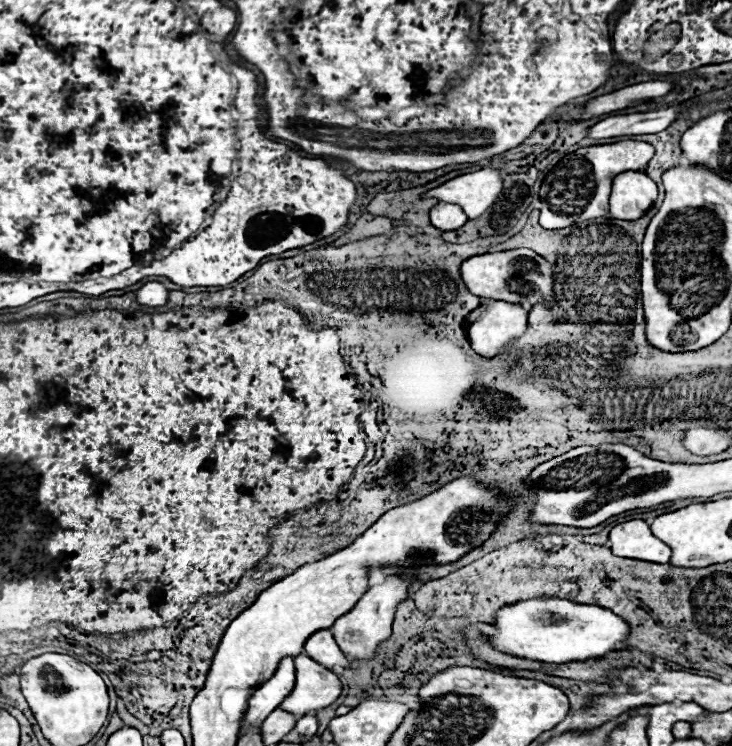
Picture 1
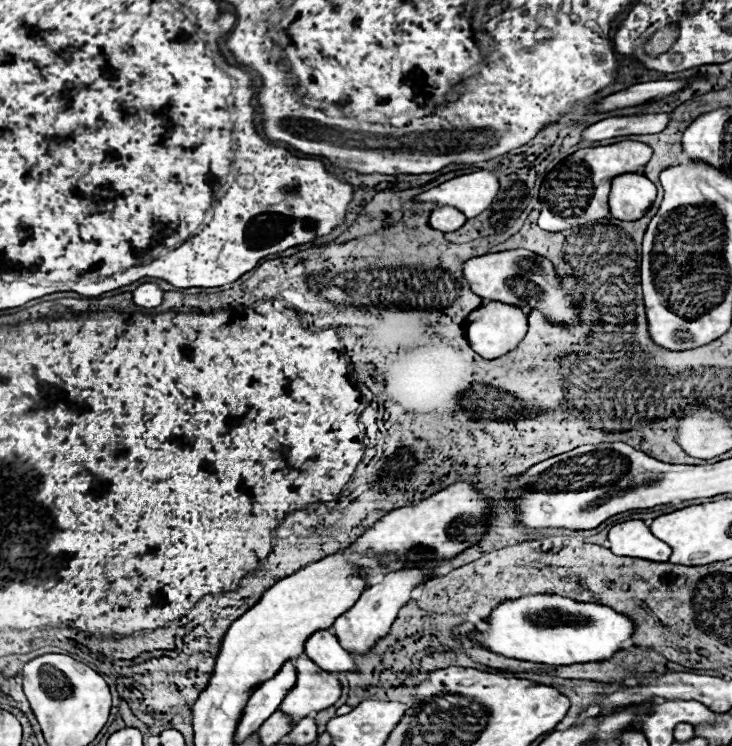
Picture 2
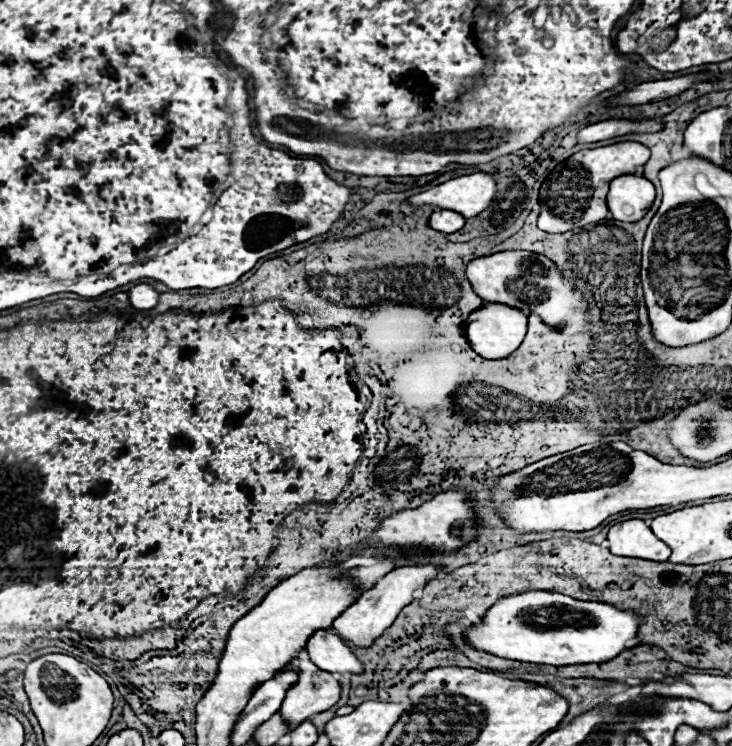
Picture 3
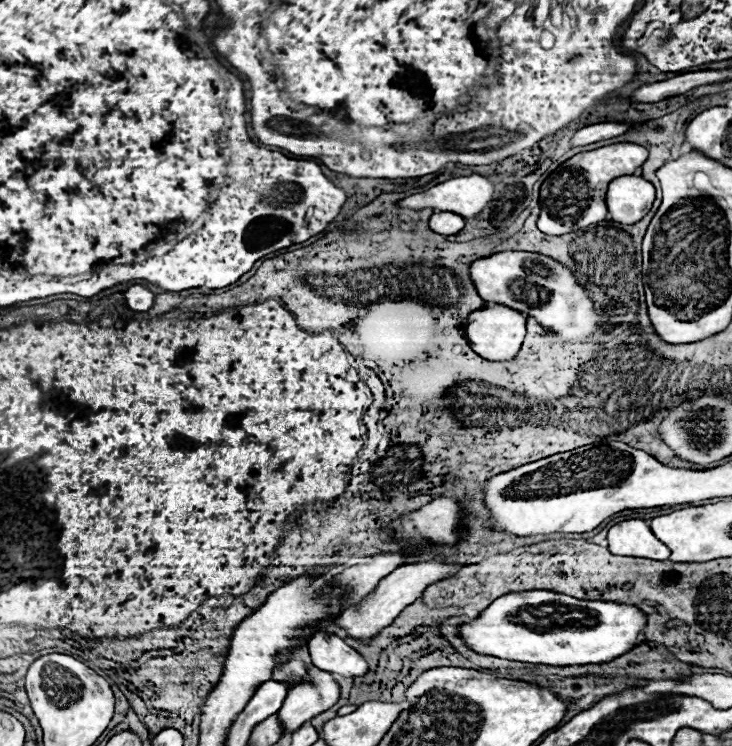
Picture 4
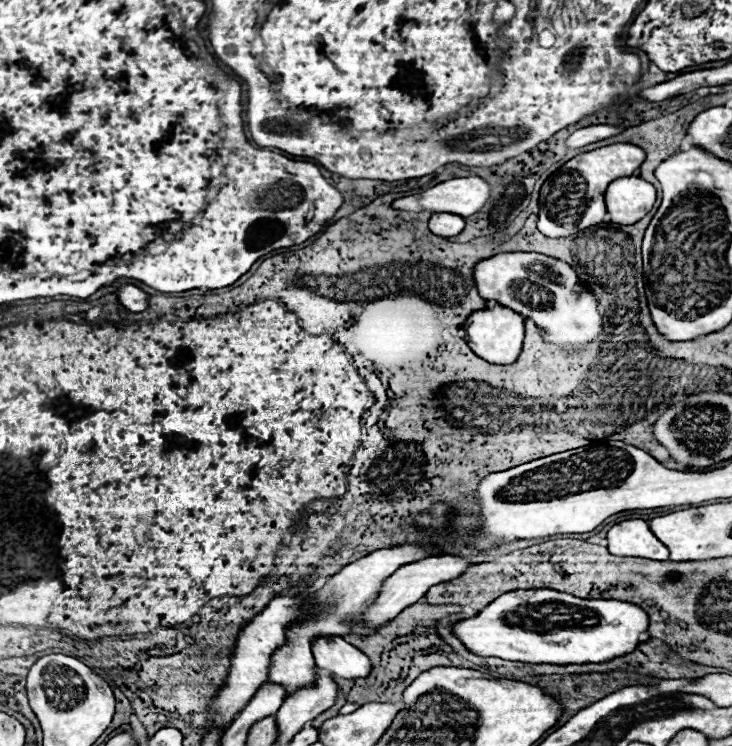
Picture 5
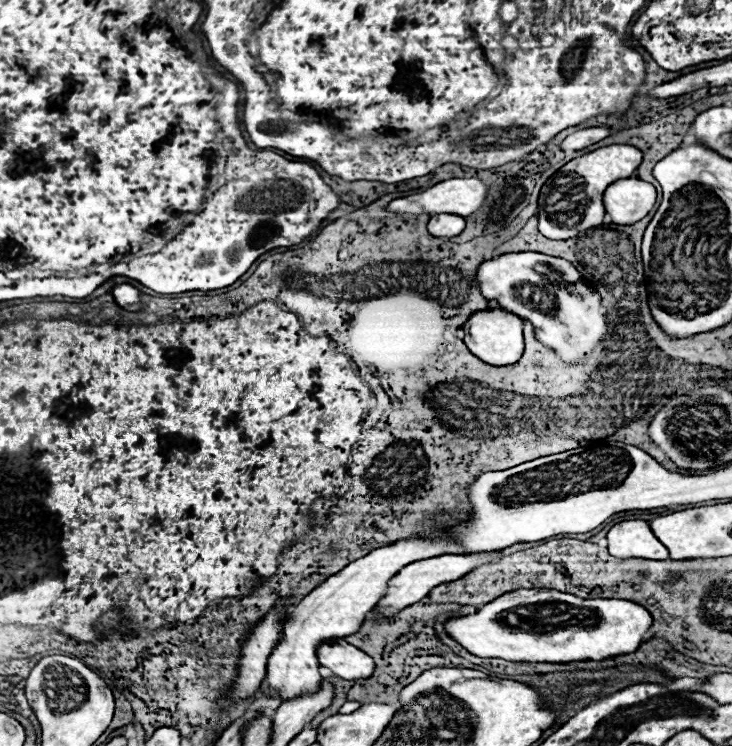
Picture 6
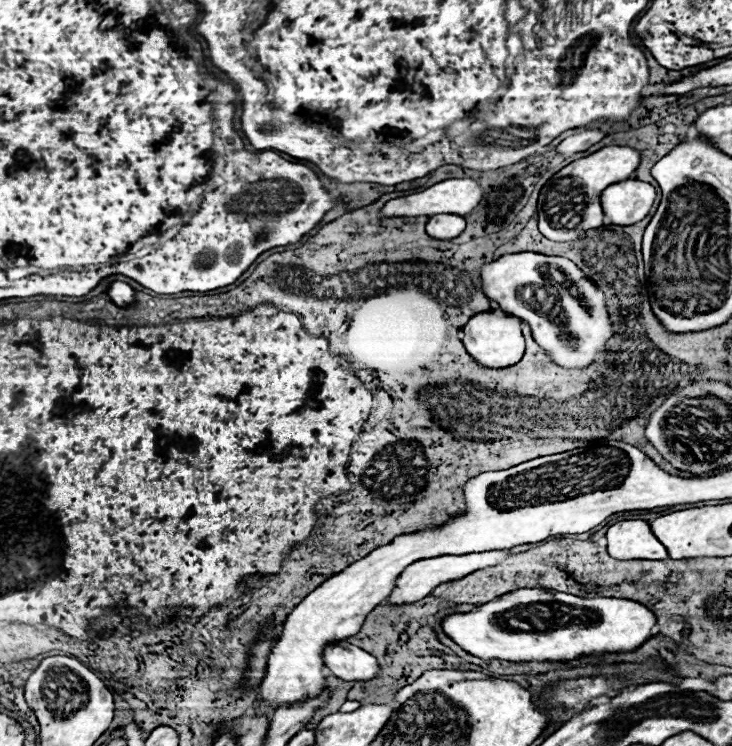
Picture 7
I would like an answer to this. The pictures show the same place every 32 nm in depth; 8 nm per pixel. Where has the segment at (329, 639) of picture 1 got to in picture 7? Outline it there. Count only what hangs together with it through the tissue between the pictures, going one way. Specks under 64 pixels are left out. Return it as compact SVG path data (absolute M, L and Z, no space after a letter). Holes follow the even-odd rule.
M332 644L324 650L324 662L330 672L342 680L372 680L380 674L380 662L376 656L348 644Z

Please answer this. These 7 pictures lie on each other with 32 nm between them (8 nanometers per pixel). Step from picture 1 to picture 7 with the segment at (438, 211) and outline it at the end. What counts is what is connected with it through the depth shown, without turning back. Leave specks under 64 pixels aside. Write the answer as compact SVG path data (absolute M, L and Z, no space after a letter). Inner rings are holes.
M436 214L428 220L426 232L430 238L436 240L452 240L464 232L464 218L462 216L452 216L452 214Z

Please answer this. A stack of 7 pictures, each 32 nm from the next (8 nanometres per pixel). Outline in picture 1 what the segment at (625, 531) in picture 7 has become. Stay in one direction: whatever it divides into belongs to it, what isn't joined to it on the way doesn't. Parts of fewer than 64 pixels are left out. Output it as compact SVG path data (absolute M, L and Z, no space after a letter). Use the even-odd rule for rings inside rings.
M630 520L614 526L610 530L610 544L612 552L622 558L656 564L666 564L670 560L670 548L666 544L660 544L660 540L652 536L644 520Z

